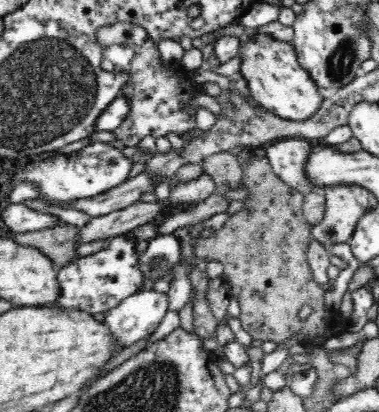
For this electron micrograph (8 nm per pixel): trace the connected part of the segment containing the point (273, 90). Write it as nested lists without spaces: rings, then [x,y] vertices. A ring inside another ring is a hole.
[[[269,32],[244,34],[238,38],[238,54],[240,55],[239,76],[246,80],[250,99],[254,103],[270,109],[282,118],[302,120],[308,118],[314,110],[320,108],[323,97],[316,91],[311,76],[300,67],[291,42],[276,40]]]

